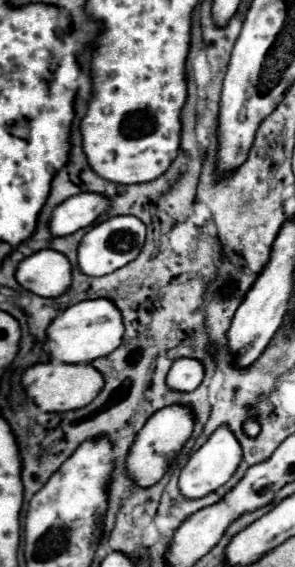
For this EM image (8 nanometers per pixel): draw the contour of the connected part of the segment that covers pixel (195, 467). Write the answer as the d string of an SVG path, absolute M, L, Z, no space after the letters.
M220 426L220 430L216 430L206 440L206 444L190 456L186 466L180 470L180 478L178 478L180 494L188 500L194 500L194 498L202 498L202 496L214 492L224 482L228 482L228 478L234 474L236 466L240 464L240 454L242 454L240 444L236 442L236 438L232 438L232 432L224 430L224 426Z

